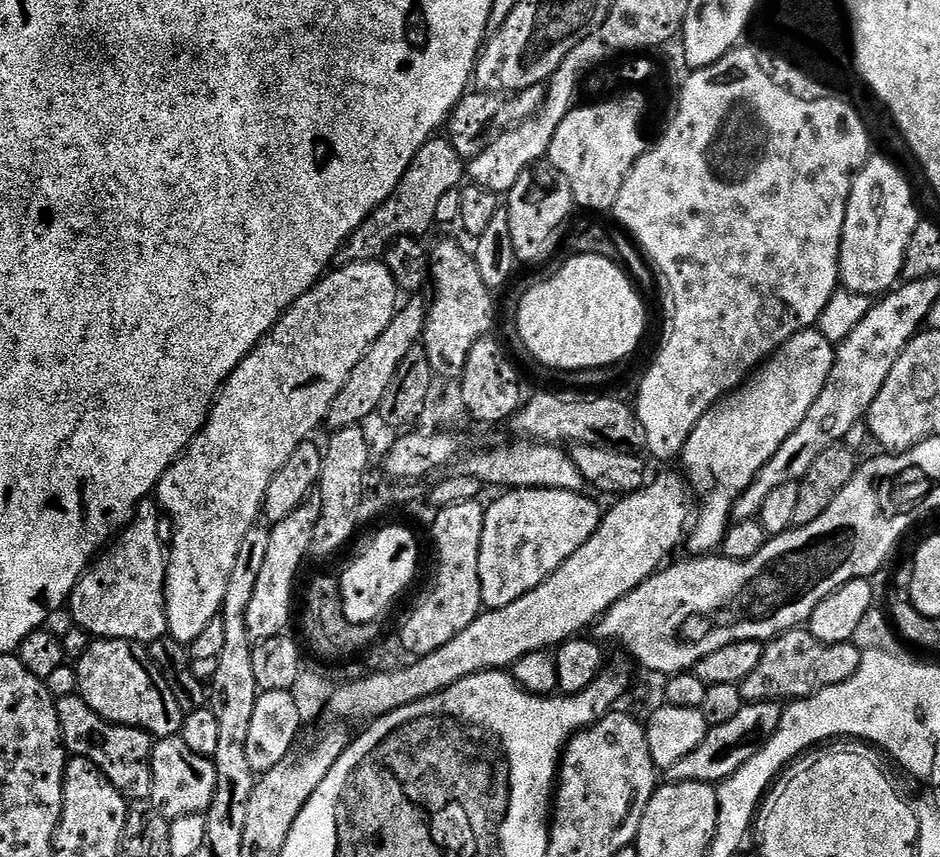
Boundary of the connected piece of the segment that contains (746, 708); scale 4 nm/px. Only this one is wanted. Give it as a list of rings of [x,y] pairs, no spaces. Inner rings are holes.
[[[758,700],[744,702],[738,714],[728,722],[709,727],[706,738],[682,762],[674,762],[674,766],[666,769],[666,776],[671,783],[702,782],[713,786],[729,780],[739,768],[743,766],[754,754],[758,754],[764,743],[772,737],[774,731],[774,712],[772,716],[773,701]]]

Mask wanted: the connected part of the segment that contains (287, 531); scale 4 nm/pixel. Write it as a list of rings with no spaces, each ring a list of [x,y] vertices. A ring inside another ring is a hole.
[[[305,502],[302,506],[298,506],[298,510],[294,510],[294,514],[289,514],[288,517],[282,518],[282,522],[271,525],[270,547],[254,595],[250,598],[250,610],[246,610],[246,630],[253,642],[274,638],[289,631],[288,623],[291,620],[293,623],[294,620],[292,591],[296,588],[296,575],[299,574],[304,559],[309,559],[310,542],[314,534],[314,526],[318,526],[319,513],[319,503]]]

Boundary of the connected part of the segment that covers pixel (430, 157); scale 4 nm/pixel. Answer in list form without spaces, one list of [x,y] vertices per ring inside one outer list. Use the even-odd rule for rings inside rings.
[[[433,138],[425,142],[422,150],[414,154],[414,162],[406,170],[402,182],[386,198],[386,202],[379,204],[374,211],[344,239],[344,245],[336,251],[334,261],[336,268],[345,268],[358,262],[380,260],[384,251],[400,236],[423,237],[423,232],[431,230],[437,223],[437,203],[447,191],[460,188],[466,176],[466,161],[454,150],[454,146],[447,138]]]

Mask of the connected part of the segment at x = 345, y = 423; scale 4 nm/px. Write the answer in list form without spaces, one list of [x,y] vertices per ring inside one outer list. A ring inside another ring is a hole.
[[[420,298],[409,300],[412,300],[409,304],[401,303],[397,307],[390,326],[382,330],[382,334],[373,342],[372,348],[364,355],[362,362],[358,362],[350,378],[346,378],[346,386],[338,390],[338,398],[330,402],[326,421],[327,427],[330,426],[329,429],[354,428],[363,425],[365,423],[363,420],[368,420],[371,416],[373,419],[379,413],[382,398],[386,395],[386,389],[394,378],[394,370],[398,370],[402,358],[406,358],[406,354],[410,354],[410,350],[421,343],[424,334],[428,304],[420,301]]]

